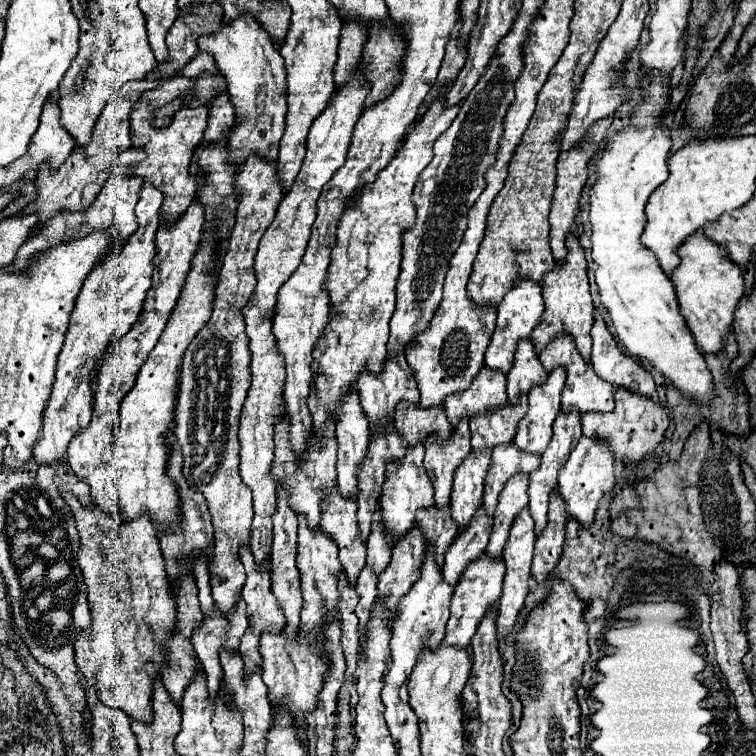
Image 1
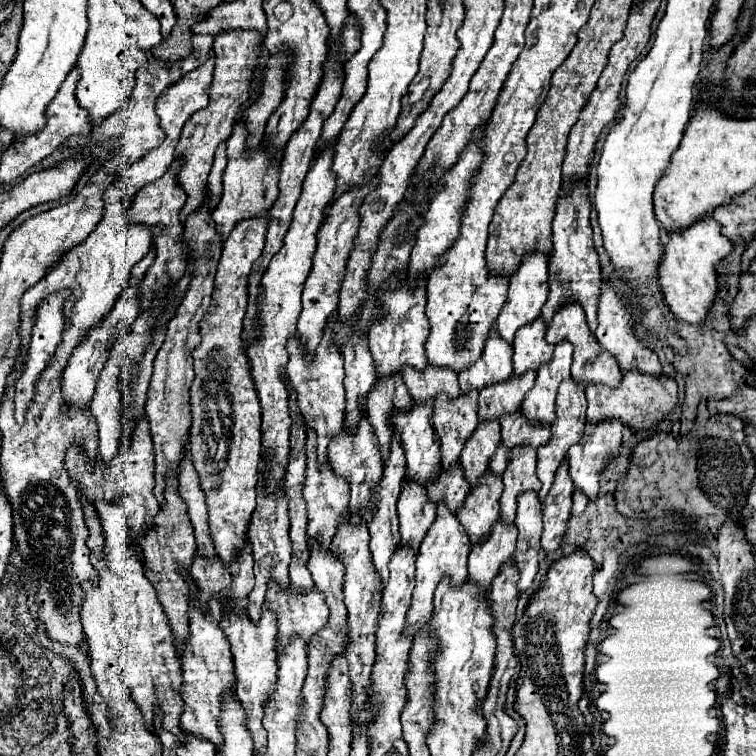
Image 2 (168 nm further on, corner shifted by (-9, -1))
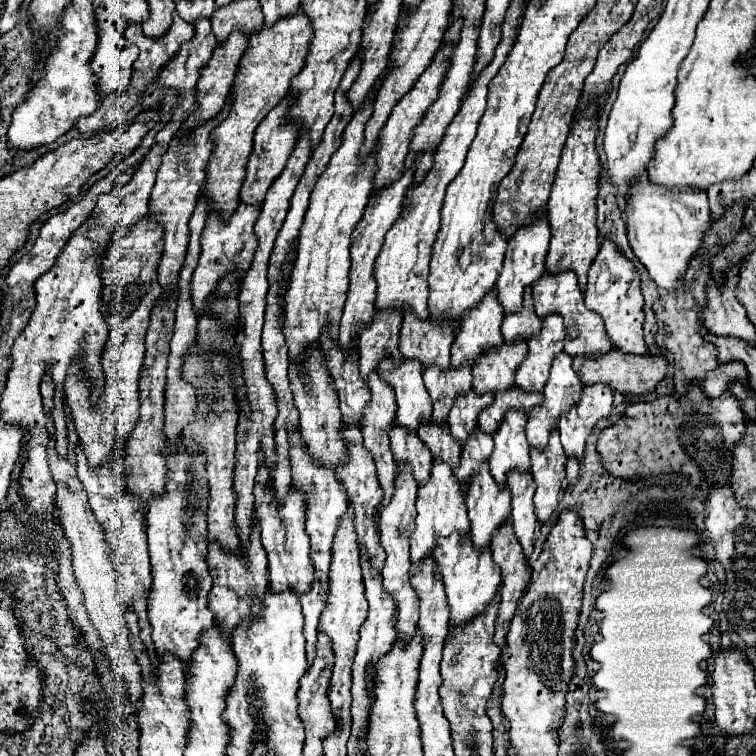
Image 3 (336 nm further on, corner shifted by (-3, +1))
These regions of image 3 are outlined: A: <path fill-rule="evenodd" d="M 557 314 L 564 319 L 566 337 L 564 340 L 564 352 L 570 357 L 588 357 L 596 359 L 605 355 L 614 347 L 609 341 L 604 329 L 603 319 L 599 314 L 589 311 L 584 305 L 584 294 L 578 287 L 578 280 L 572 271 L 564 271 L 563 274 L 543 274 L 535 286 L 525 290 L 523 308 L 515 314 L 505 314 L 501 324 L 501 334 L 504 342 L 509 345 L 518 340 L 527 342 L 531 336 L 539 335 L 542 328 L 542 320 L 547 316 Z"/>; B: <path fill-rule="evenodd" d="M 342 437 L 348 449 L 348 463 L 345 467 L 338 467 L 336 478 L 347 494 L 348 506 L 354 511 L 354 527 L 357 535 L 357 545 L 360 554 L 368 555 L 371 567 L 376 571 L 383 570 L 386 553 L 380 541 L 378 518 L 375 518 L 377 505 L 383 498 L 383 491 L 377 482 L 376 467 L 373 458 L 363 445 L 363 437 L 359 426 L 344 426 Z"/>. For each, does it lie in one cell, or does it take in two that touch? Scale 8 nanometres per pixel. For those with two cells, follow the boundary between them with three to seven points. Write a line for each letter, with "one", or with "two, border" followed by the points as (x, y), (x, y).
A: two, border (532, 288), (531, 296), (534, 312), (541, 320)
B: one

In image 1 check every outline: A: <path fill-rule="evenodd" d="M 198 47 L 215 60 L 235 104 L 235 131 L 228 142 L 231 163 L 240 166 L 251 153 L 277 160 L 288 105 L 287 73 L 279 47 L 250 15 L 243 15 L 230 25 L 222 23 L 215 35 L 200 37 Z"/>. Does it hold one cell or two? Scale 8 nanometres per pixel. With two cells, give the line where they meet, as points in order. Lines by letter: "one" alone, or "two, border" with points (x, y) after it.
A: one

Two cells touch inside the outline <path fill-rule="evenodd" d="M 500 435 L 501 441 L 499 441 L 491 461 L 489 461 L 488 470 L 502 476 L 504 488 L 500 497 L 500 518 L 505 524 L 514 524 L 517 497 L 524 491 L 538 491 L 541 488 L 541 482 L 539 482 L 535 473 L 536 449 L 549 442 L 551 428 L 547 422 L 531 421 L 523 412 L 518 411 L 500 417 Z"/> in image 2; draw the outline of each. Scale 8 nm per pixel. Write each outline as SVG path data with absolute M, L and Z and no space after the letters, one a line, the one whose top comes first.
M518 411L500 417L500 435L501 441L489 461L488 470L502 476L513 448L517 445L529 445L535 450L541 448L549 442L551 428L547 422L531 421Z
M517 445L509 453L508 463L502 475L504 488L500 497L500 518L505 524L514 524L517 497L524 491L538 491L541 482L536 471L537 451L529 445Z

